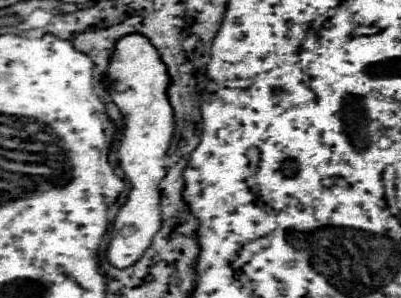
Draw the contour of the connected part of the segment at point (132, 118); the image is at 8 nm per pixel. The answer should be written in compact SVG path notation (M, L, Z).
M126 35L116 43L116 51L108 65L108 81L112 99L124 113L124 135L118 143L118 163L132 189L126 205L116 217L106 257L114 267L124 269L142 257L162 225L158 185L166 175L166 151L174 133L174 113L166 97L166 87L170 83L166 65L144 35Z

